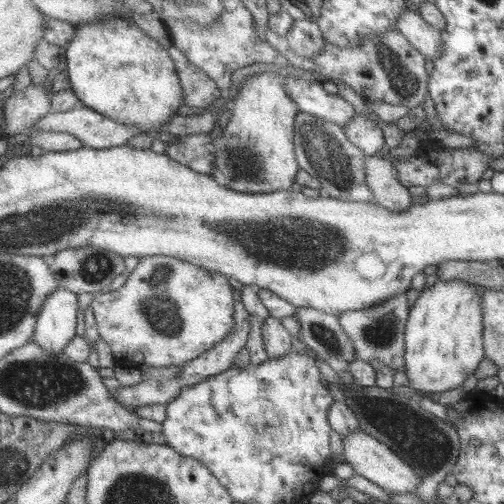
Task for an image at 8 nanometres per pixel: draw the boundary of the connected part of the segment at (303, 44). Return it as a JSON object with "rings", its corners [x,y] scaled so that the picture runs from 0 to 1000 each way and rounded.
{"rings":[[[593,38],[569,71],[571,87],[585,107],[605,117],[621,115],[645,97],[647,75],[627,40]]]}

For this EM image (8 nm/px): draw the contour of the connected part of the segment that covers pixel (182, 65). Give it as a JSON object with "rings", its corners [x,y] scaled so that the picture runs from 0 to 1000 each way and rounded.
{"rings":[[[339,89],[337,105],[353,131],[353,145],[361,157],[363,179],[367,179],[367,206],[379,214],[401,220],[440,194],[442,179],[435,177],[431,161],[403,137],[395,135],[353,93]]]}

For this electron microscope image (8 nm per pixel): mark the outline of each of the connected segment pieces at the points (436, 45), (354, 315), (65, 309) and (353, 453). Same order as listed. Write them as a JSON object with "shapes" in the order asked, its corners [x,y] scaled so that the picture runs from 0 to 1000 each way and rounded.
{"shapes":[[[[808,18],[792,34],[792,62],[796,62],[815,87],[825,91],[855,123],[879,105],[879,71],[875,60],[863,56],[829,22]]],[[[804,577],[792,583],[788,591],[776,591],[730,615],[677,619],[671,631],[683,659],[700,683],[704,706],[710,714],[736,716],[738,710],[746,710],[746,714],[756,714],[774,730],[804,740],[808,736],[806,657],[815,619],[817,609],[812,603],[812,587]]],[[[117,571],[97,591],[77,623],[67,673],[87,692],[117,704],[153,671],[157,587]]],[[[720,851],[692,857],[690,865],[683,865],[681,875],[685,885],[681,909],[685,917],[704,929],[706,940],[754,964],[768,978],[823,980],[823,974],[831,970],[831,962],[839,958],[839,948],[831,944],[831,937],[806,911],[786,901],[768,881]]]]}

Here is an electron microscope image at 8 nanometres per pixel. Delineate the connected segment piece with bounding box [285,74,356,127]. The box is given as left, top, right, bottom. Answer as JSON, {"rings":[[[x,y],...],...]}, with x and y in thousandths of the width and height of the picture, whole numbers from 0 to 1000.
{"rings":[[[571,147],[565,153],[565,173],[599,222],[645,234],[679,252],[704,234],[704,210],[667,185],[653,187],[639,163]]]}

